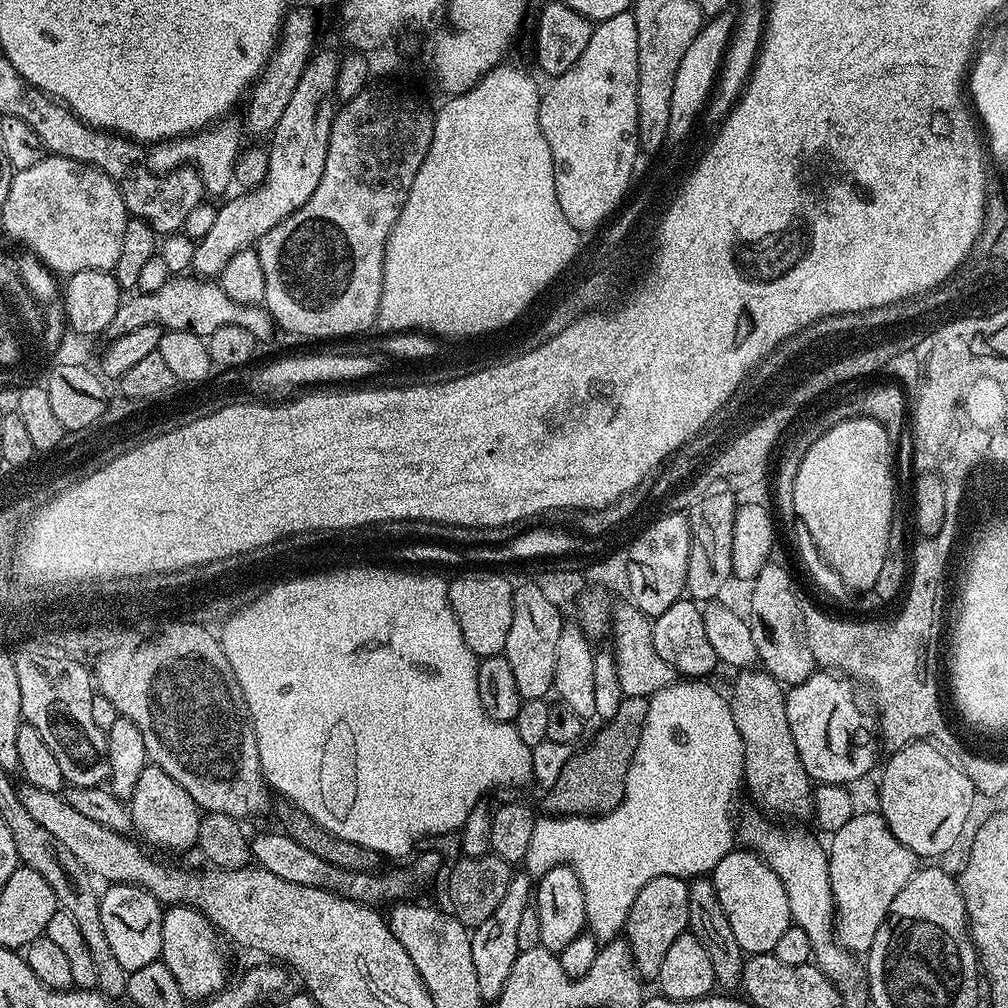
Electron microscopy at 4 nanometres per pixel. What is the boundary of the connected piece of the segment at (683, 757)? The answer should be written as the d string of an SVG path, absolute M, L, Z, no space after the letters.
M684 678L675 684L666 686L662 690L658 690L650 697L647 697L648 709L646 710L646 722L642 726L642 734L640 735L640 741L638 742L638 750L634 750L634 758L632 759L632 765L628 768L626 774L626 790L624 791L624 797L620 805L615 808L612 812L607 812L605 815L608 818L608 860L572 860L569 864L573 870L578 874L578 882L582 882L582 890L584 896L590 902L590 932L591 935L595 936L597 941L607 942L609 940L615 940L624 931L624 923L626 918L630 914L630 906L634 906L634 898L638 898L638 890L642 890L642 886L646 886L646 882L650 882L650 878L658 878L659 876L679 876L681 878L704 878L707 877L716 867L718 862L722 862L722 858L726 858L726 854L733 851L734 841L737 839L738 832L734 827L734 820L732 824L732 803L736 800L736 791L741 791L742 781L744 779L744 743L742 738L738 734L738 726L734 726L734 714L732 713L731 703L727 699L724 700L715 692L714 689L708 685L708 682L701 682L696 678Z

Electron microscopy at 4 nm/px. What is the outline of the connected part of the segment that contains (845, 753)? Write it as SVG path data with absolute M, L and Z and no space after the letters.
M817 670L806 682L791 685L784 698L786 722L790 722L790 734L794 734L798 758L816 784L852 786L876 764L877 733L864 725L864 716L843 682L831 671Z

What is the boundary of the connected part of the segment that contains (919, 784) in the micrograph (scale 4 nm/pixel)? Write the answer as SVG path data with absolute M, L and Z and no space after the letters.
M913 742L897 748L880 776L878 811L886 826L917 858L944 856L960 840L978 804L975 786L932 742Z

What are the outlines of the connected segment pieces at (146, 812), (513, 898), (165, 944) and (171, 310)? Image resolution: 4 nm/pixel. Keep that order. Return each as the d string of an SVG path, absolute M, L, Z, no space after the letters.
M149 763L142 770L142 774L138 774L138 782L130 797L130 811L135 831L140 831L154 847L165 848L168 852L184 852L187 848L192 850L197 847L202 810L194 802L194 798L190 798L190 794L186 794L186 790L178 786L178 782L174 782L174 778L170 778L170 774L166 774L166 770L162 770L156 764Z
M524 870L517 871L506 890L506 898L498 902L498 910L494 910L494 914L490 914L486 922L471 929L470 954L474 954L474 970L478 974L478 994L484 1002L495 1002L502 994L502 986L506 986L506 978L510 978L510 970L516 957L521 953L518 946L518 925L522 918L522 910L530 907L533 892L533 877Z
M173 904L164 913L160 959L166 966L170 966L185 1001L209 1000L226 987L224 956L220 953L216 936L218 937L218 929L197 908L190 908L186 904Z
M176 274L165 282L162 290L140 292L123 301L107 330L109 337L115 338L122 334L130 334L130 330L138 330L138 326L159 324L170 332L189 332L207 337L218 330L218 326L242 326L254 334L257 341L264 342L274 332L274 321L268 309L263 306L239 304L229 298L220 289L219 283L208 278L197 278L192 274Z

